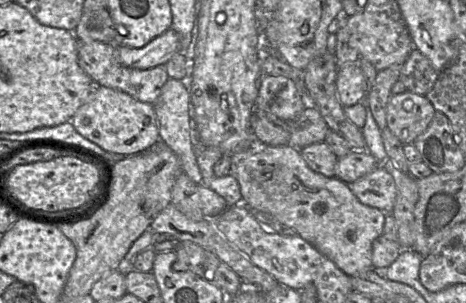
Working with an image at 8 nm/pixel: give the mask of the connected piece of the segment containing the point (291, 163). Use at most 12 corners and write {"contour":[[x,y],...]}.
{"contour":[[298,148],[233,156],[243,204],[349,277],[370,271],[386,213]]}

